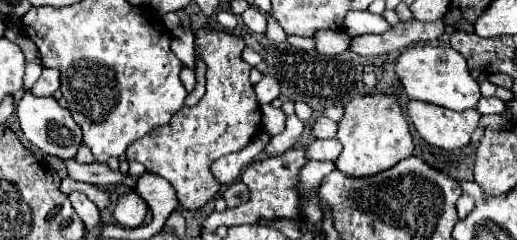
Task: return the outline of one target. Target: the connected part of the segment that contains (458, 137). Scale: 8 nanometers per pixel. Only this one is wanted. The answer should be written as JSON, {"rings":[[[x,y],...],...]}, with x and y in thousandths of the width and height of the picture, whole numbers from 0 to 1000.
{"rings":[[[789,417],[785,458],[809,558],[836,608],[863,625],[901,608],[932,492],[921,450],[882,467],[812,417]]]}

